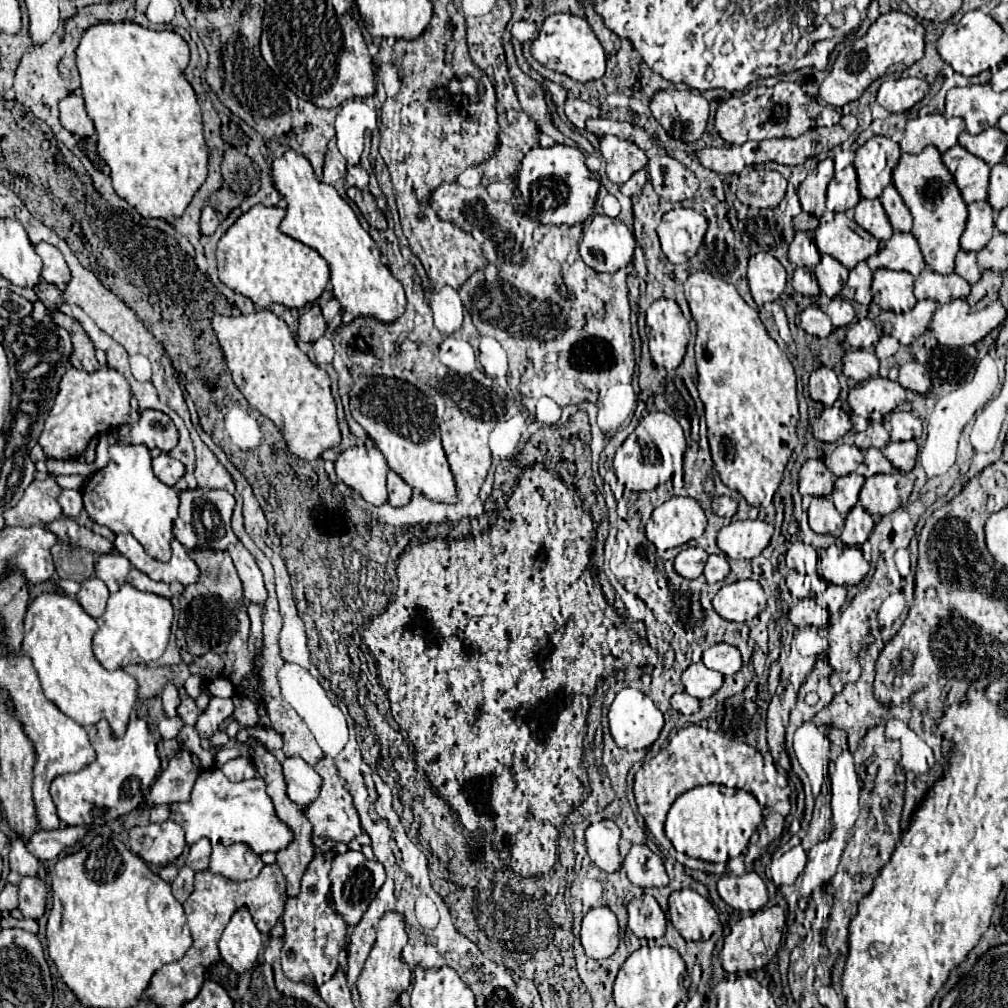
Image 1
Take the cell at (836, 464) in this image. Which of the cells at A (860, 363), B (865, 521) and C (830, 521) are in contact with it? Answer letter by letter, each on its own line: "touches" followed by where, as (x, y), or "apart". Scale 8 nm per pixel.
A: apart
B: apart
C: apart

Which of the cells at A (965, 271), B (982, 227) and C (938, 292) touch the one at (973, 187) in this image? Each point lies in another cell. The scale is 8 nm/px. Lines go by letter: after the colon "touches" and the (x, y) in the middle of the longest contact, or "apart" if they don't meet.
A: apart
B: touches (977, 200)
C: apart

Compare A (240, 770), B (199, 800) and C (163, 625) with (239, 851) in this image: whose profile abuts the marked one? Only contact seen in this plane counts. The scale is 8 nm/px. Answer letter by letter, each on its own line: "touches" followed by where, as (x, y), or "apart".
A: apart
B: touches (238, 842)
C: apart

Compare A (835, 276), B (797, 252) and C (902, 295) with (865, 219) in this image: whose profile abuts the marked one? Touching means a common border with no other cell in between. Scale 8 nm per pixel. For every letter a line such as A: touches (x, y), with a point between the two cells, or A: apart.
A: apart
B: apart
C: apart

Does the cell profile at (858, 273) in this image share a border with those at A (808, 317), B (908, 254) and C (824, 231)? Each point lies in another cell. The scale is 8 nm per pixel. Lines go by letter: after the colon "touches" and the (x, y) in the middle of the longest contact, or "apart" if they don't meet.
A: apart
B: touches (868, 266)
C: touches (857, 264)

